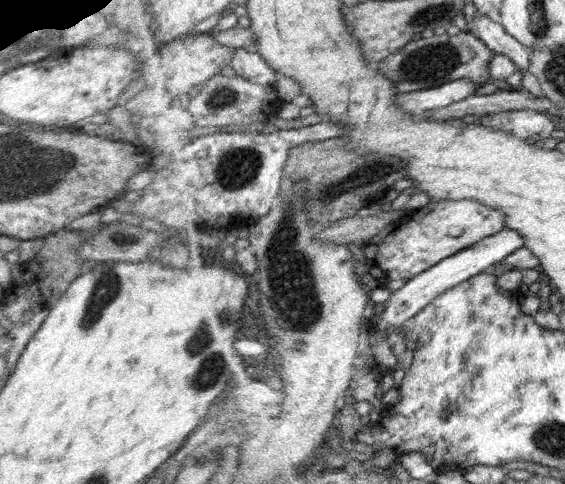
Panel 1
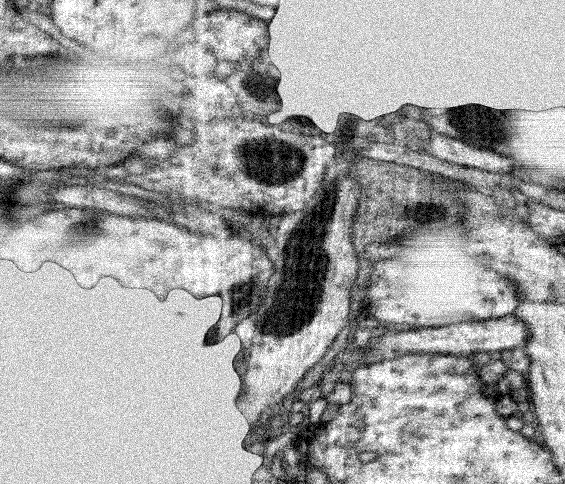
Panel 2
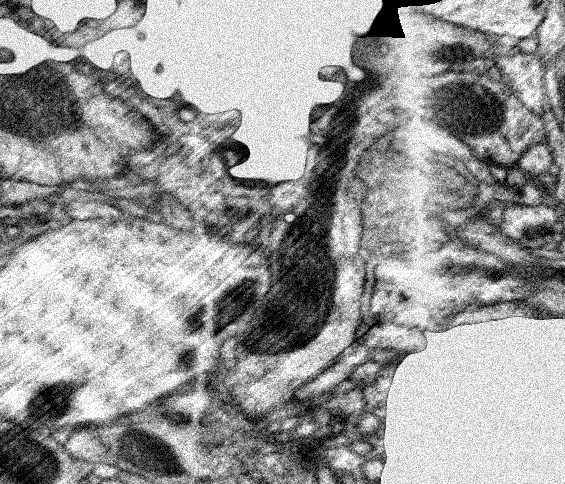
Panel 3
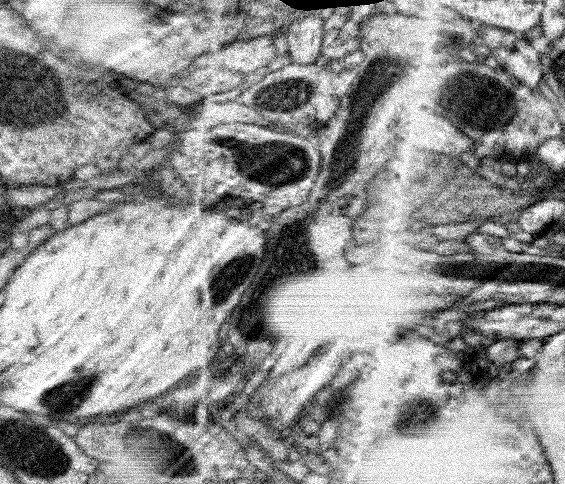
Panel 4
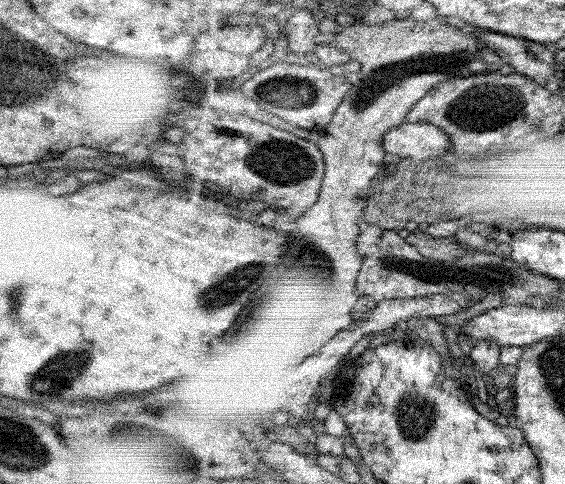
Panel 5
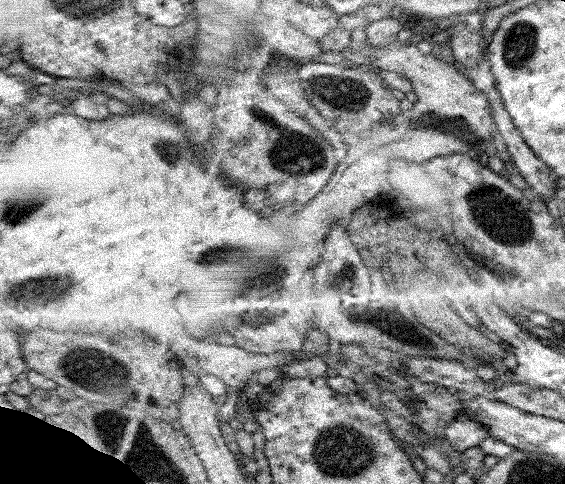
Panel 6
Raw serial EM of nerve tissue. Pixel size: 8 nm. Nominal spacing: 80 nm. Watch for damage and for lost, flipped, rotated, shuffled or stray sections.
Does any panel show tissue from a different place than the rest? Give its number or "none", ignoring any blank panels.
none

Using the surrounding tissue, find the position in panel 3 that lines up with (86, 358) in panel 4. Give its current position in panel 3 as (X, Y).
(78, 351)

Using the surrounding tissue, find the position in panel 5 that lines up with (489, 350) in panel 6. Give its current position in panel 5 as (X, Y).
(483, 257)

